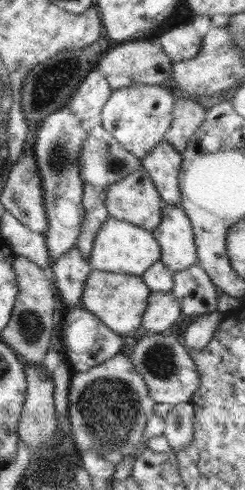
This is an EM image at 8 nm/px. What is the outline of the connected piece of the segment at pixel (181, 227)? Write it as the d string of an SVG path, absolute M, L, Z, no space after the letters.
M164 205L162 221L152 231L161 249L160 261L173 272L188 269L198 261L192 223L181 206Z

